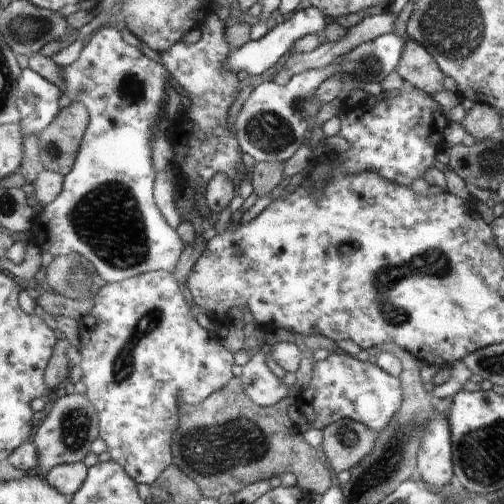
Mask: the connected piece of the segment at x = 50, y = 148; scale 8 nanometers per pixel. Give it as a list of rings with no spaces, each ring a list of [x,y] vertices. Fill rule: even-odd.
[[[72,101],[62,107],[56,118],[38,136],[42,166],[52,172],[68,174],[89,123],[89,114],[82,102]]]

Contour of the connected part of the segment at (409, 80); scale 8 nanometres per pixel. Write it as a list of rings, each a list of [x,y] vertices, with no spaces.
[[[406,38],[396,72],[405,80],[406,86],[412,86],[426,94],[444,90],[445,73],[441,71],[433,55],[410,38]]]

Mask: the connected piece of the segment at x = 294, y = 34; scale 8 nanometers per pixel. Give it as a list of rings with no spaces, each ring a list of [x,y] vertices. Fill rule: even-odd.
[[[299,8],[291,16],[280,19],[277,25],[262,38],[255,41],[250,39],[246,44],[240,46],[240,48],[232,50],[226,68],[232,70],[232,72],[236,72],[236,74],[244,70],[244,72],[247,72],[247,74],[253,77],[262,74],[262,72],[266,72],[266,70],[270,70],[272,67],[278,67],[293,52],[293,46],[296,40],[307,34],[320,34],[322,36],[324,30],[326,30],[326,26],[332,24],[334,20],[332,16],[326,16],[318,8]]]

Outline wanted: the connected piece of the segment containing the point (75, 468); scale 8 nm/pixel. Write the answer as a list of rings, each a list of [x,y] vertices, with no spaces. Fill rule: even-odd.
[[[83,462],[62,464],[50,468],[45,474],[45,480],[49,482],[58,492],[71,498],[74,493],[84,484],[88,468]]]

